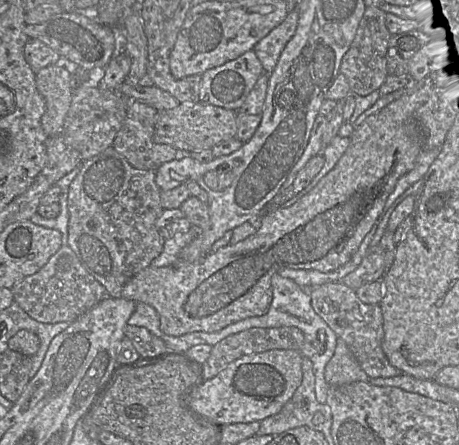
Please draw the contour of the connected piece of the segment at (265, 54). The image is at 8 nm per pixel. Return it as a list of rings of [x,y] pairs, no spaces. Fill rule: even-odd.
[[[298,11],[289,12],[278,26],[255,44],[253,51],[262,64],[263,74],[273,71],[282,50],[294,35],[297,23]]]

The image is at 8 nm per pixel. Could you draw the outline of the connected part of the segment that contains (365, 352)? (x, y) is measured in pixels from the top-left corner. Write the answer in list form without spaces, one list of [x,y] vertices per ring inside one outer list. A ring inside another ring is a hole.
[[[328,282],[311,291],[311,305],[327,325],[347,344],[369,378],[387,378],[402,374],[387,359],[382,342],[384,338],[383,314],[379,304],[363,303],[356,291],[341,282]]]

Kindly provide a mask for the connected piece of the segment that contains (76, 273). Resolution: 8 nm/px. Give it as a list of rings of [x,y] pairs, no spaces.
[[[67,246],[52,255],[36,273],[25,277],[12,288],[14,301],[33,319],[42,323],[72,323],[98,303],[110,298],[107,289],[82,266]]]

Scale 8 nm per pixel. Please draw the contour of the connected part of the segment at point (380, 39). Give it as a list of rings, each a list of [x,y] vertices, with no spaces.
[[[366,6],[354,39],[342,57],[340,73],[346,77],[350,94],[367,96],[378,91],[388,76],[386,53],[391,35],[385,26],[385,16],[386,13],[379,8]]]

